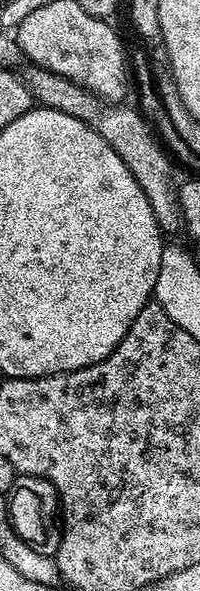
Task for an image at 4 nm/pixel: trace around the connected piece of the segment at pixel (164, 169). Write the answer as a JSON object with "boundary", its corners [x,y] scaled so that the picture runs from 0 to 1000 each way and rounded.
{"boundary":[[[130,103],[105,105],[90,125],[130,151],[150,151],[165,176],[245,181],[290,191],[335,191],[345,198],[390,198],[390,205],[470,217],[530,239],[530,245],[550,245],[550,252],[570,252],[570,259],[610,266],[670,306],[690,306],[690,313],[730,327],[730,340],[750,340],[750,354],[770,354],[770,367],[825,399],[855,401],[880,389],[920,384],[890,310],[885,305],[860,305],[865,271],[760,208],[720,200],[695,184],[660,178],[620,181],[615,173],[550,174],[495,168],[420,147],[395,147],[220,113]]]}

